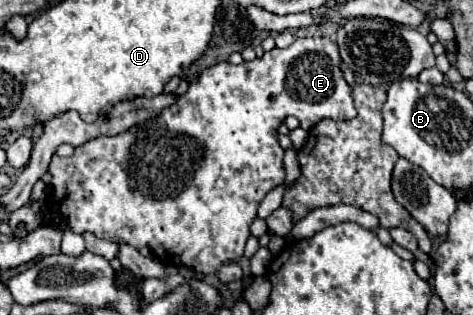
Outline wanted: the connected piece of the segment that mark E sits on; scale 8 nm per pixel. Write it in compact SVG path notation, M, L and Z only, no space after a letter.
M302 37L302 39L296 39L286 49L274 47L272 51L264 53L262 59L244 61L240 65L232 65L228 61L216 63L216 65L204 69L200 73L200 77L194 83L190 83L188 91L184 95L180 95L170 107L166 107L166 111L162 111L162 115L158 115L158 119L150 119L150 123L142 123L142 127L132 127L130 131L124 131L122 135L92 139L92 141L84 143L82 147L76 147L76 151L70 157L60 157L54 153L54 157L50 161L50 169L48 169L52 175L48 205L54 213L58 213L66 221L68 229L72 229L78 235L90 231L96 237L108 239L114 243L130 243L136 249L148 247L148 249L152 249L156 259L160 259L164 265L186 265L186 267L192 267L202 277L214 275L218 271L218 267L222 267L224 263L238 261L242 257L246 239L250 237L250 223L256 219L260 201L266 197L268 191L272 191L274 187L284 183L284 165L282 165L284 149L278 143L278 127L284 123L284 119L288 115L294 115L304 129L314 127L316 123L320 123L326 117L334 119L334 121L354 119L356 109L354 109L352 89L344 81L340 63L342 63L342 57L338 53L338 45L330 37Z

